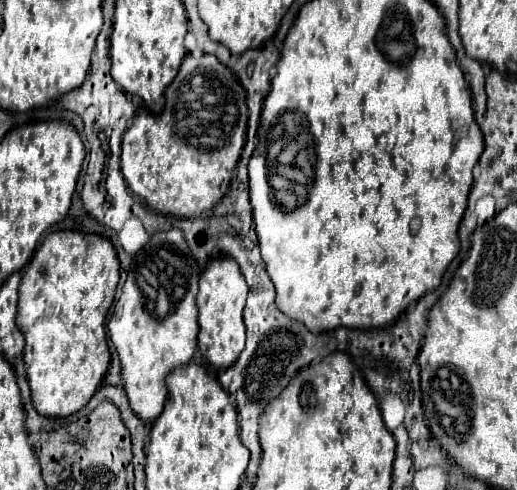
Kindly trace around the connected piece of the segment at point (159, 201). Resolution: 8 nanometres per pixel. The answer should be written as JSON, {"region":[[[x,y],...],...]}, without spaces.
{"region":[[[186,55],[176,79],[166,89],[166,105],[162,113],[138,111],[132,127],[122,139],[122,175],[128,189],[140,197],[150,209],[160,215],[194,219],[204,211],[210,211],[228,191],[232,173],[238,165],[244,139],[246,139],[248,105],[246,91],[234,81],[226,65],[222,65],[214,55],[196,57]]]}

